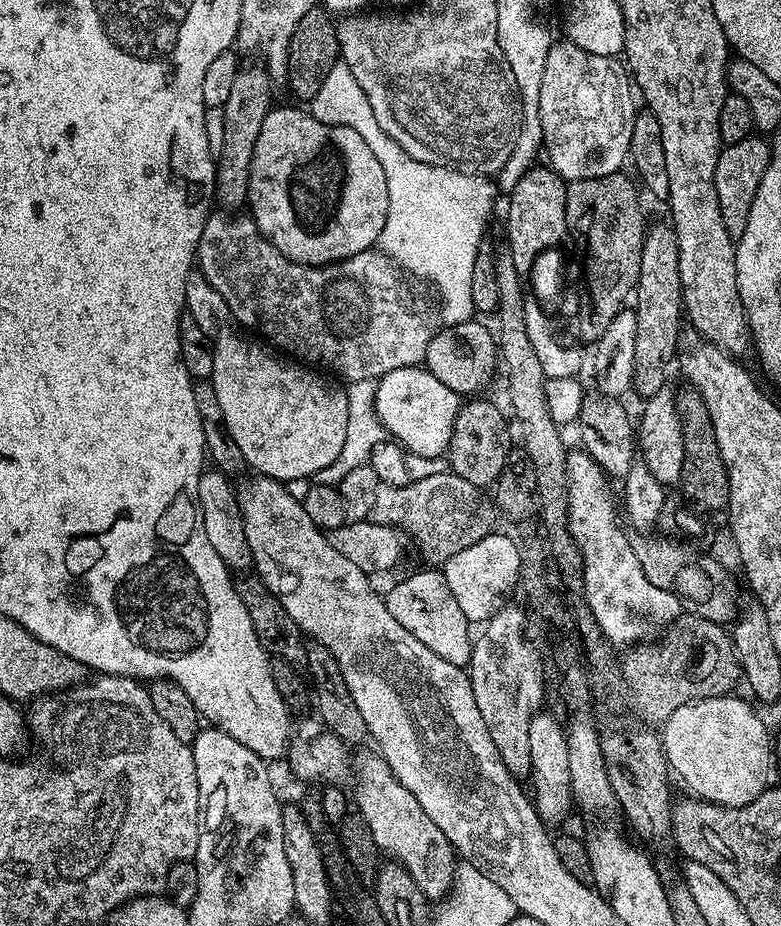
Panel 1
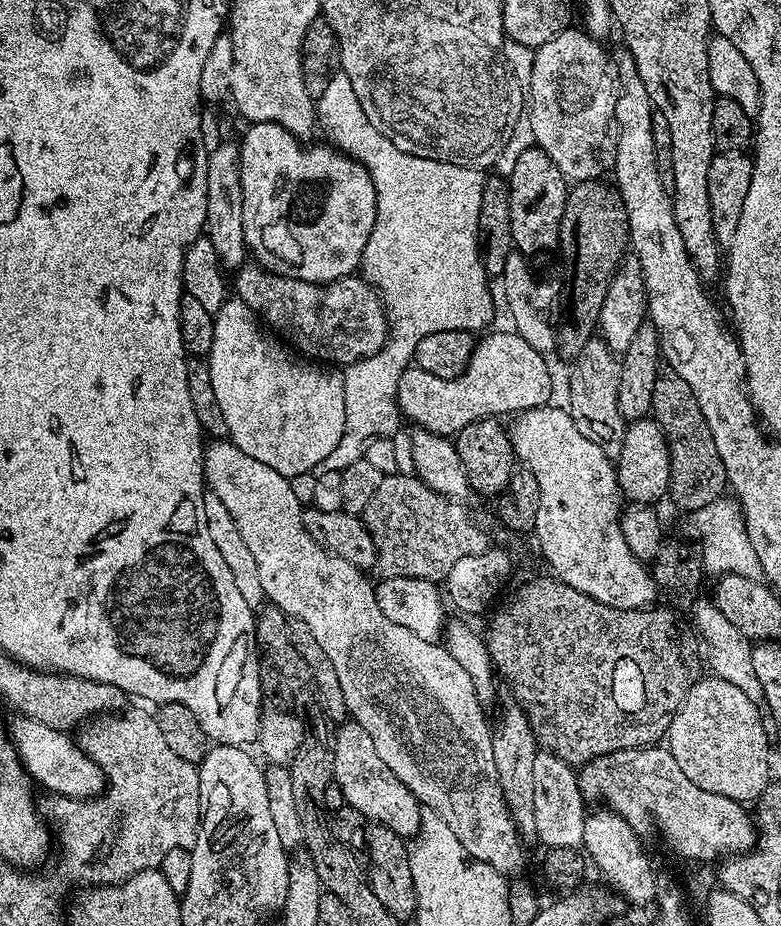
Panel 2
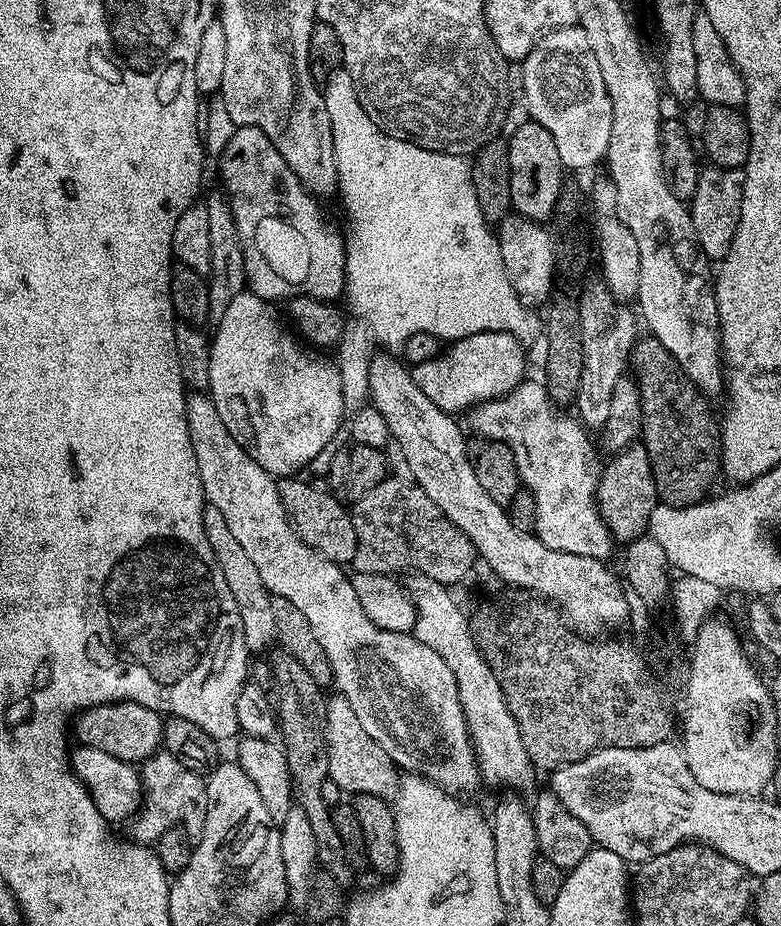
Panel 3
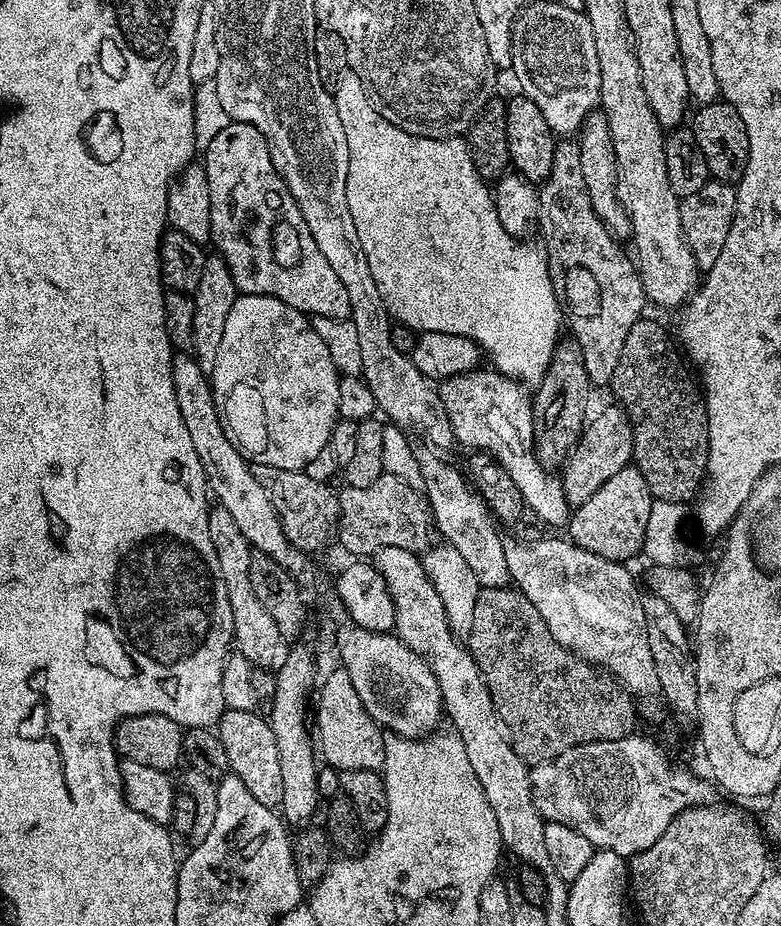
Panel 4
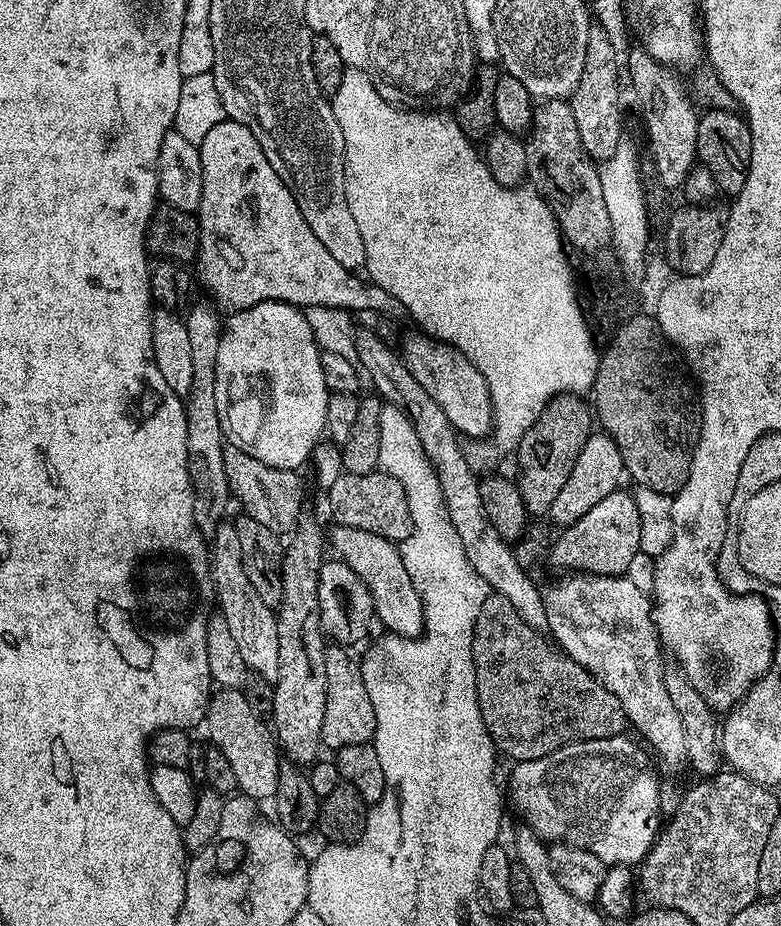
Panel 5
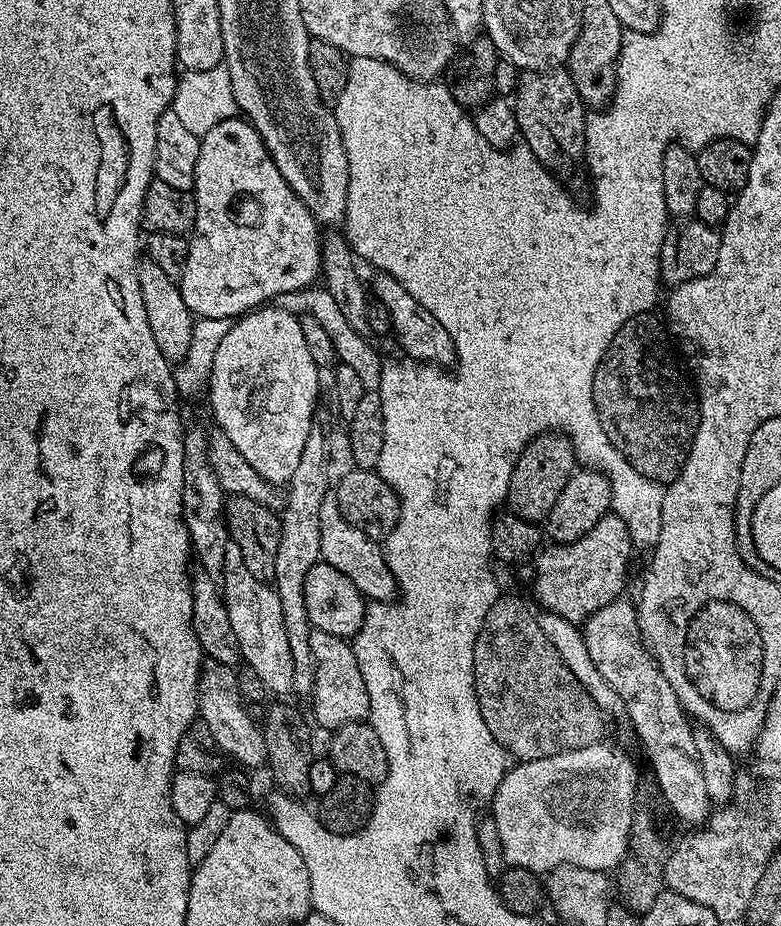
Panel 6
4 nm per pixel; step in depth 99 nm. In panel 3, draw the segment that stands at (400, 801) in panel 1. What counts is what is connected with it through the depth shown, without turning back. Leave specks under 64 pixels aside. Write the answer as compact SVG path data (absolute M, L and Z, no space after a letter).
M329 695L327 702L324 733L328 743L328 779L338 782L341 793L365 792L391 801L400 788L401 769L396 767L390 754L386 754L386 750L382 750L382 746L378 746L378 742L370 738L370 734L366 734L362 722L358 722L354 710L350 710L350 702L346 702L344 696Z

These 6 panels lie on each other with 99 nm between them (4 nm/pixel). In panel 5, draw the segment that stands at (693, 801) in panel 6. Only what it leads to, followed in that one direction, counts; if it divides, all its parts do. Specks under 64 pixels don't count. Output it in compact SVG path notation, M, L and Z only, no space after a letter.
M568 574L565 577L542 592L551 637L556 638L555 643L565 656L578 662L578 666L585 668L622 702L625 721L636 727L635 735L654 756L656 751L657 758L666 767L683 769L688 762L686 734L682 731L678 710L674 710L666 695L666 661L660 657L662 645L652 620L653 601L649 593L628 580L627 575Z

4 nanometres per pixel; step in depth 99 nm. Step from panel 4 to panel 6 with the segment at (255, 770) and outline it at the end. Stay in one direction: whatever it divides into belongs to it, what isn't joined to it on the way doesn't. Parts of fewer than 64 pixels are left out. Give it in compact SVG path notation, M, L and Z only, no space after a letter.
M209 663L200 669L200 693L196 699L198 718L208 725L215 747L232 759L241 769L264 768L268 755L264 733L257 721L244 707L242 694L238 694L236 672L227 664Z

